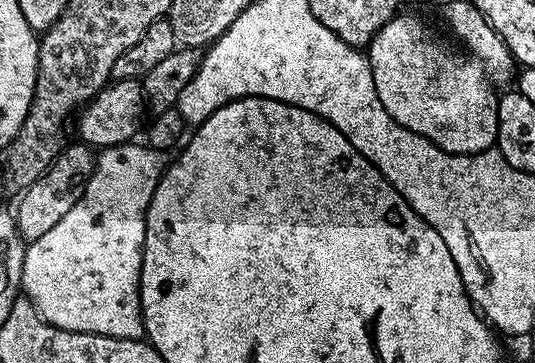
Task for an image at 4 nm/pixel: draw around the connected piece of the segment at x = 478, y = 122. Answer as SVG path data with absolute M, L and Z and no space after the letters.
M393 16L382 30L367 45L366 55L372 64L374 90L378 90L378 98L382 106L386 106L386 114L394 118L406 130L414 130L414 134L422 134L430 142L434 142L442 150L454 154L474 154L485 152L496 142L498 130L497 89L488 79L484 63L467 51L455 52L444 44L432 40L428 28L416 16Z

